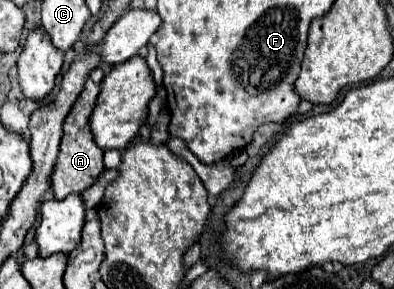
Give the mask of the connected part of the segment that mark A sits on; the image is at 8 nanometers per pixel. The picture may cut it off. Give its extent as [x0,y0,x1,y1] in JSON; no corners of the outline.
[51,67,103,199]

